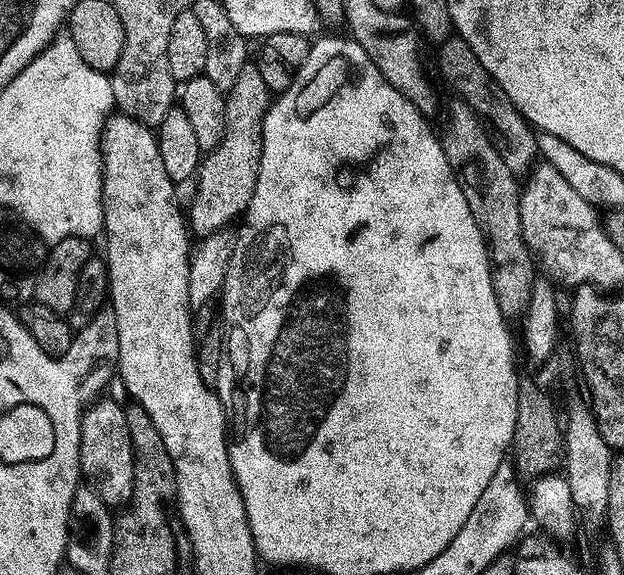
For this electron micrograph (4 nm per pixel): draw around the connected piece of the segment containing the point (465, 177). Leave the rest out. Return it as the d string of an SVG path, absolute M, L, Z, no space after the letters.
M456 100L453 103L448 110L448 123L444 126L444 134L442 130L446 160L458 168L462 196L466 196L466 204L470 204L470 212L474 212L474 220L488 243L488 261L492 263L492 287L500 310L505 319L519 319L527 312L532 289L538 279L536 262L532 259L533 247L529 239L525 238L522 228L522 186L521 183L516 183L519 182L517 175L513 174L510 168L506 168L506 160L498 156L480 117L465 102Z

